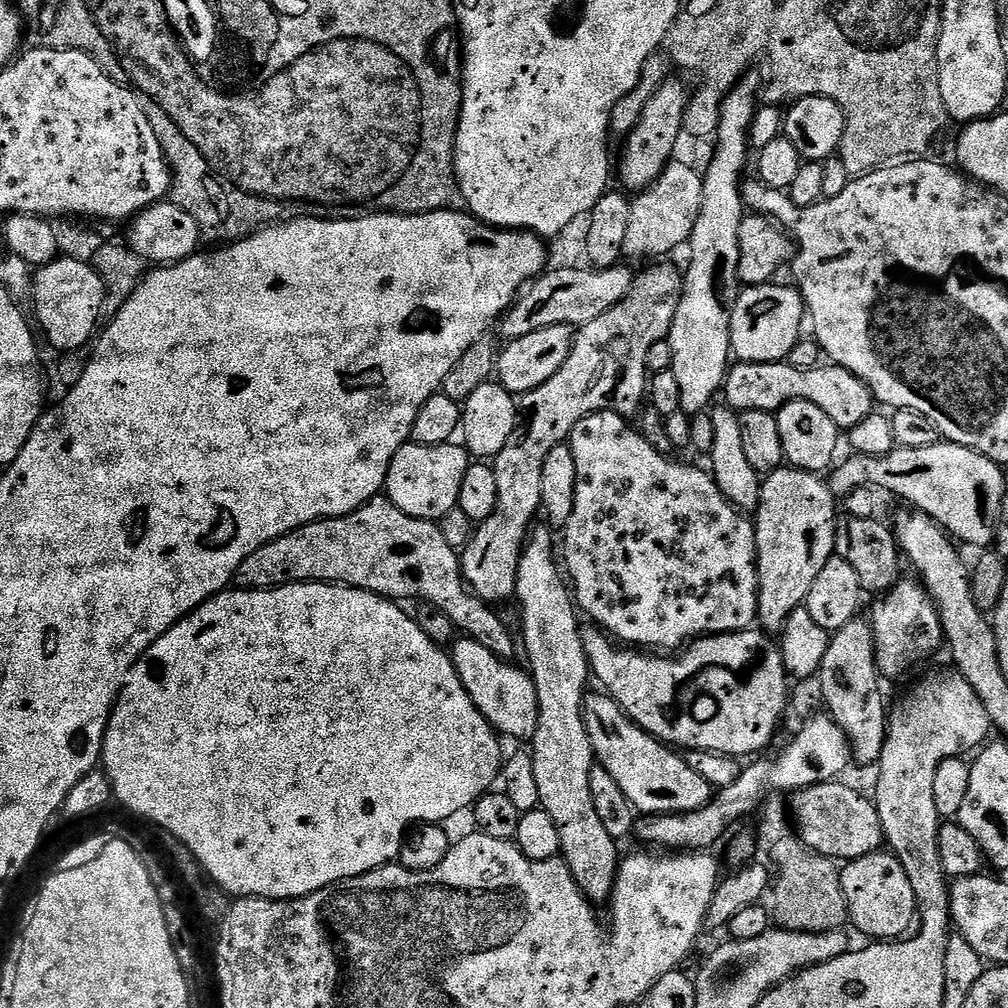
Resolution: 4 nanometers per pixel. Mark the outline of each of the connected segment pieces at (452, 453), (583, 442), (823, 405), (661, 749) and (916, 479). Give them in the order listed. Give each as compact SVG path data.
M409 442L401 446L390 462L384 492L389 504L402 514L410 514L419 520L443 521L457 511L460 503L460 487L470 463L468 449L456 442L426 446Z
M595 412L586 418L582 418L582 422L578 422L578 426L574 426L570 443L572 445L572 453L574 454L574 467L578 470L578 482L574 486L574 506L572 507L572 517L566 522L566 526L562 529L564 536L564 560L562 556L562 568L566 573L567 579L570 581L570 591L574 597L574 604L577 609L596 627L604 629L613 641L619 642L624 646L631 646L637 650L659 650L664 654L672 654L677 650L683 649L689 642L702 637L714 636L721 632L742 632L751 629L757 623L756 607L758 606L758 578L756 577L756 525L745 513L738 508L733 508L722 494L722 490L718 490L715 480L707 471L704 472L700 468L683 468L680 464L675 464L665 453L659 452L654 446L650 446L644 437L640 435L635 427L632 428L625 417L619 416L617 412Z
M736 362L728 369L728 374L724 378L722 396L725 396L727 407L736 409L737 413L749 412L750 410L762 410L763 412L779 412L780 407L795 400L805 400L814 402L818 410L825 414L830 414L830 418L836 423L836 427L841 430L853 428L862 422L874 410L874 397L872 391L854 375L850 370L839 368L831 362L825 363L819 368L795 368L787 362L779 364L745 364Z
M607 694L600 696L585 695L584 725L586 734L590 734L592 751L599 767L610 770L610 778L618 782L622 794L632 803L633 809L644 816L677 816L680 812L693 812L704 808L714 795L714 789L699 777L694 770L690 770L685 757L677 749L653 738L646 730L642 730L632 719L623 712Z
M937 442L921 448L897 446L885 456L852 454L849 457L849 460L842 461L843 459L841 459L830 472L830 477L832 476L830 487L837 497L843 498L855 488L871 486L881 493L883 493L882 491L893 492L894 495L901 496L908 503L905 505L911 506L917 512L925 512L929 518L935 520L949 536L955 538L961 545L973 544L976 550L984 550L991 545L988 544L991 540L997 539L996 518L1000 515L1002 498L1006 494L1006 488L1004 488L1005 469L990 458L986 458L969 448L947 442Z

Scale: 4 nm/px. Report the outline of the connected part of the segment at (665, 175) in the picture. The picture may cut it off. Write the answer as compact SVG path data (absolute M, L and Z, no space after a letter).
M673 159L665 166L662 174L649 189L641 191L632 200L629 225L626 226L625 241L623 242L623 257L644 258L652 255L658 258L660 254L666 253L678 246L683 247L689 237L692 236L694 222L697 221L698 212L702 206L702 186L704 185L703 175L697 172L688 164Z

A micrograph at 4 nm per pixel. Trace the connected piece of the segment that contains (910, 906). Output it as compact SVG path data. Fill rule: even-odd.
M879 850L847 861L839 871L851 927L856 927L864 936L872 936L868 938L876 942L895 941L909 931L911 924L913 927L918 916L918 901L910 878L906 878L906 870L902 870L895 856Z

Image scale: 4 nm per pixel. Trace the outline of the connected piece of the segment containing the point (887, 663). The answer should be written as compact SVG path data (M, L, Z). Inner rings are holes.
M901 578L872 604L870 623L874 634L876 665L881 677L904 676L928 660L944 644L944 631L936 604L919 579Z

